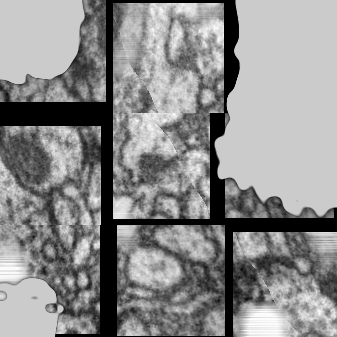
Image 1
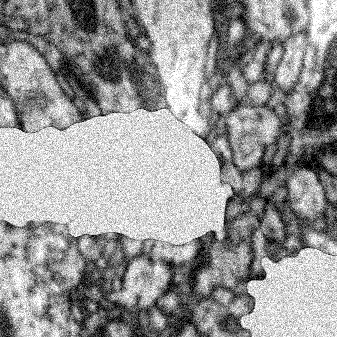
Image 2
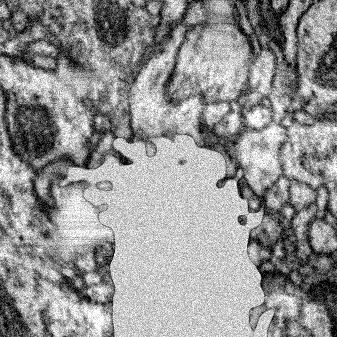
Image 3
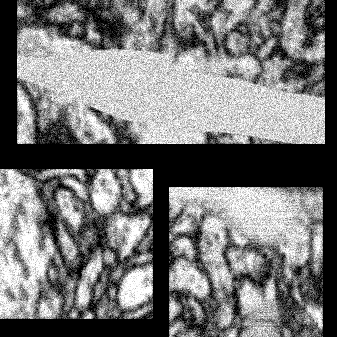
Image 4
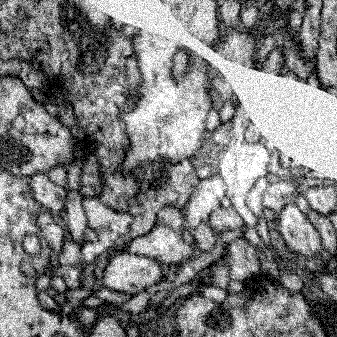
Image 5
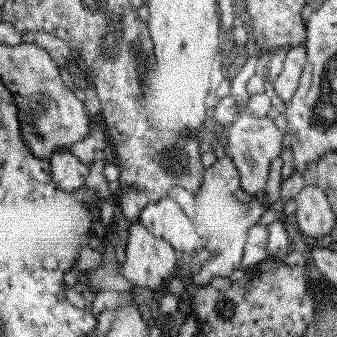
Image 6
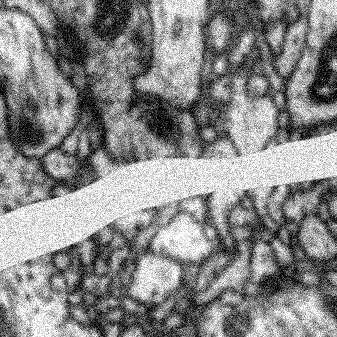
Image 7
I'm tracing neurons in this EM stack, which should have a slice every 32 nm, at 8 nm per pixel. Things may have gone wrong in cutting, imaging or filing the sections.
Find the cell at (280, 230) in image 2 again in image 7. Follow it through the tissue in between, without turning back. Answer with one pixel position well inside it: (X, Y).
(284, 253)

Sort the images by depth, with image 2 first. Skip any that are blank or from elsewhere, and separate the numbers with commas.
2, 6, 7, 5, 1, 4, 3

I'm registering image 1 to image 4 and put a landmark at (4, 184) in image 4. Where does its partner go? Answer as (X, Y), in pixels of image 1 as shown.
(7, 204)

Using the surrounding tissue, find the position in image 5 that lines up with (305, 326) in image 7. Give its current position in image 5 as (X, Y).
(289, 330)

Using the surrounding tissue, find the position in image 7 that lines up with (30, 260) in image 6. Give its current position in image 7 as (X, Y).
(39, 279)

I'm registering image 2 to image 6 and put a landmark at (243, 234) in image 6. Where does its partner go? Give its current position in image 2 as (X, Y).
(248, 236)

